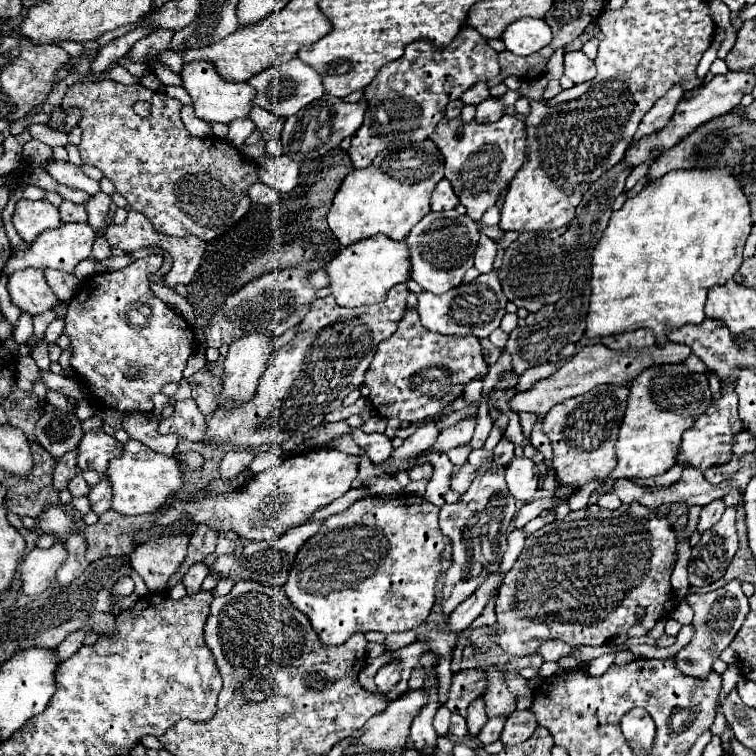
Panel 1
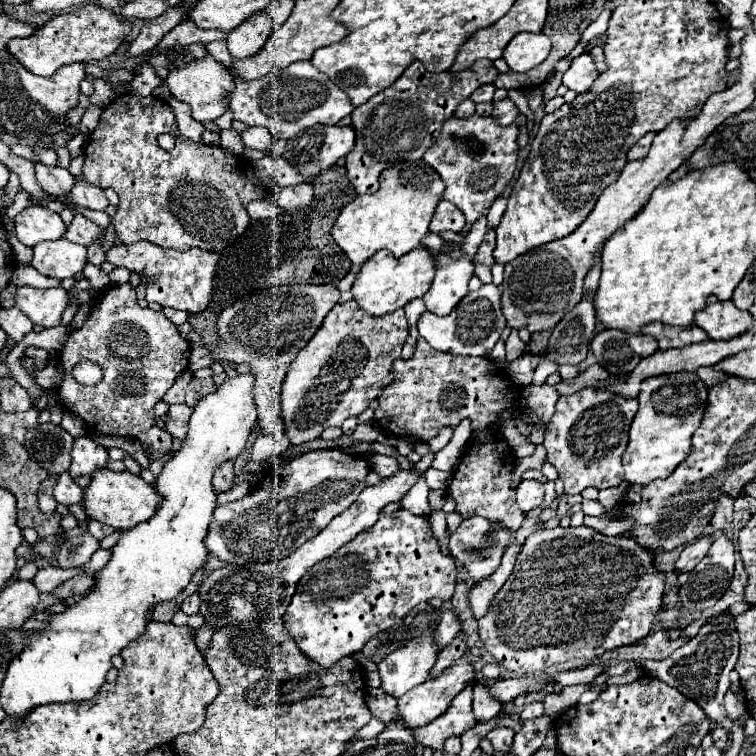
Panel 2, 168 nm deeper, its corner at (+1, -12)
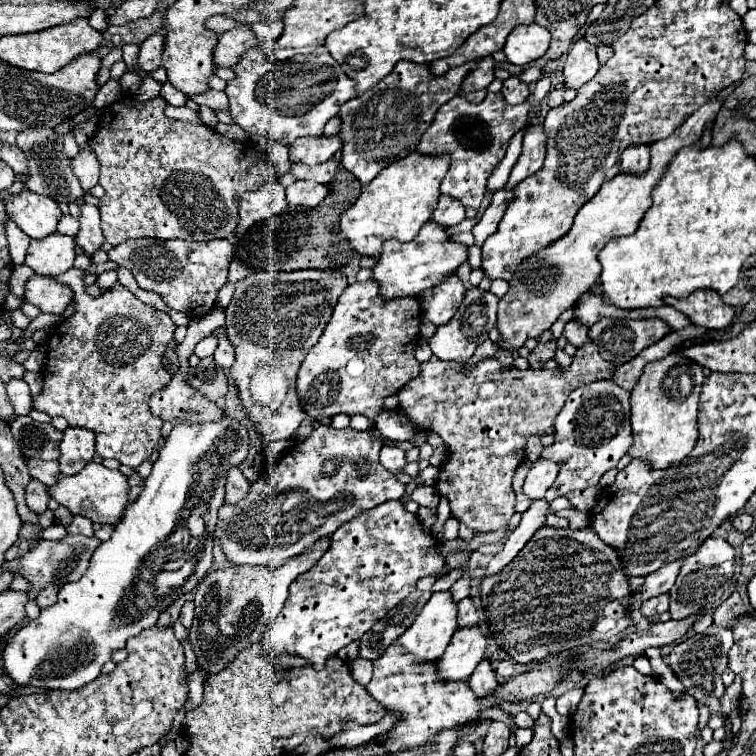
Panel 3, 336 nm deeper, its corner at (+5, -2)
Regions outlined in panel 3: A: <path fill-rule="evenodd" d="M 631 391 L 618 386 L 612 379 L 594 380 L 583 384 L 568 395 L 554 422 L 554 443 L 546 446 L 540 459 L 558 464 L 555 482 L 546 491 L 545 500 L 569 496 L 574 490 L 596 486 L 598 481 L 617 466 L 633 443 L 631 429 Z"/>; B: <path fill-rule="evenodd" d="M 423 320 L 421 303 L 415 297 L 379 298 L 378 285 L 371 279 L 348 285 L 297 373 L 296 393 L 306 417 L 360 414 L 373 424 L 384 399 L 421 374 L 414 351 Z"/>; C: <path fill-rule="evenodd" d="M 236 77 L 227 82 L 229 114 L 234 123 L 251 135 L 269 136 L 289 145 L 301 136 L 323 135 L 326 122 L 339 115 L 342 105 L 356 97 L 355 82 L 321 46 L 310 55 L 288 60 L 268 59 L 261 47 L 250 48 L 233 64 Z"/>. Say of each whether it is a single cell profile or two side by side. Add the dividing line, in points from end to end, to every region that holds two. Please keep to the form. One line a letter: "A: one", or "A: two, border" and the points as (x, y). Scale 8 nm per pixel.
A: one
B: one
C: one

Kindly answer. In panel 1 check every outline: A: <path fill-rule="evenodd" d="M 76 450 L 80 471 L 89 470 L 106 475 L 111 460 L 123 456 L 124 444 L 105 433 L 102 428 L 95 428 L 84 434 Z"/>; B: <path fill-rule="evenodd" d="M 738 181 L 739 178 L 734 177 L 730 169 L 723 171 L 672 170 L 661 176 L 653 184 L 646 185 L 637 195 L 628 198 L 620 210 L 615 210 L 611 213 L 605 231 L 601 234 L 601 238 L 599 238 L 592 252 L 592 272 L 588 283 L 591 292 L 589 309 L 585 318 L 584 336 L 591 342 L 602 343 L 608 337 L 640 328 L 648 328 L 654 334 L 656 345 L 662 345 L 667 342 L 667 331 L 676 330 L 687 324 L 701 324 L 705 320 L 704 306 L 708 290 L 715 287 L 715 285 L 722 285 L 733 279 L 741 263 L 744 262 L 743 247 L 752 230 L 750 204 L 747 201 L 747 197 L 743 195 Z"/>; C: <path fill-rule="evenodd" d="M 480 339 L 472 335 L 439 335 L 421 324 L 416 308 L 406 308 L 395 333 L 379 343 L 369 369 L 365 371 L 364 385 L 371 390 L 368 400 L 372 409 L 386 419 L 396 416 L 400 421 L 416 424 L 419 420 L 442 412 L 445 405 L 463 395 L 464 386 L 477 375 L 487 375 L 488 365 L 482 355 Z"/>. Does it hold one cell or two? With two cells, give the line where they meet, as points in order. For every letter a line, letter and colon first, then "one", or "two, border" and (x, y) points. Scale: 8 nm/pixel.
A: one
B: one
C: one

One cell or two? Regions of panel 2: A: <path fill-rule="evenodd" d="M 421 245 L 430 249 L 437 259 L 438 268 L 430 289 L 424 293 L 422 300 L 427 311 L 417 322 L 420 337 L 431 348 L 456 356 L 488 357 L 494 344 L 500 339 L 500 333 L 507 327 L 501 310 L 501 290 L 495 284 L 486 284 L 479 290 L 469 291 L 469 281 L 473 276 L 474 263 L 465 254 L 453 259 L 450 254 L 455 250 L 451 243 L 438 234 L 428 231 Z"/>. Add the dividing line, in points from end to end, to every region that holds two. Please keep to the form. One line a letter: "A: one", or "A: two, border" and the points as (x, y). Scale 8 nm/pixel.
A: two, border (468, 290), (447, 315), (437, 315), (427, 311)

